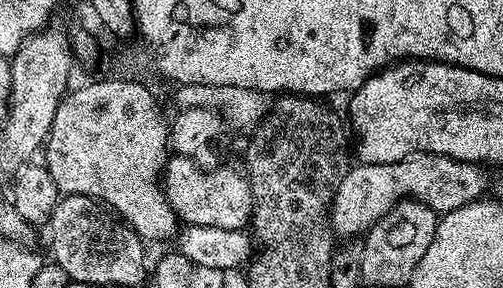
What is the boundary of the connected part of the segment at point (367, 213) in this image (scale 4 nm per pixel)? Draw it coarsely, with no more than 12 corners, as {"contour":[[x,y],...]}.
{"contour":[[412,152],[355,164],[329,226],[366,235],[399,202],[442,216],[480,201],[486,169]]}

